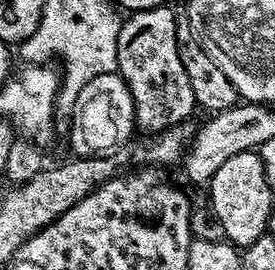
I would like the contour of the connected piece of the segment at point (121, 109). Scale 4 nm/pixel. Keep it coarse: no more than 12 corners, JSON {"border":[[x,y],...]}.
{"border":[[118,72],[77,95],[69,134],[76,158],[105,156],[136,129]]}

